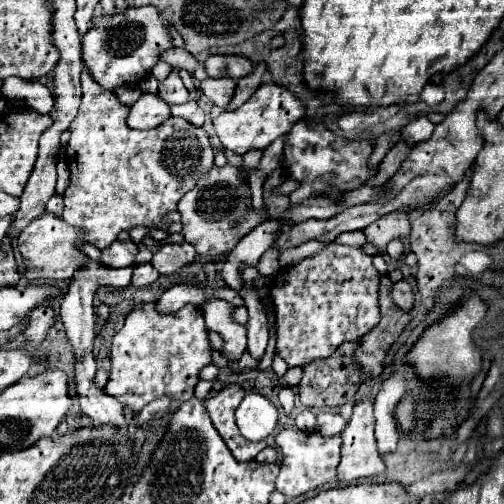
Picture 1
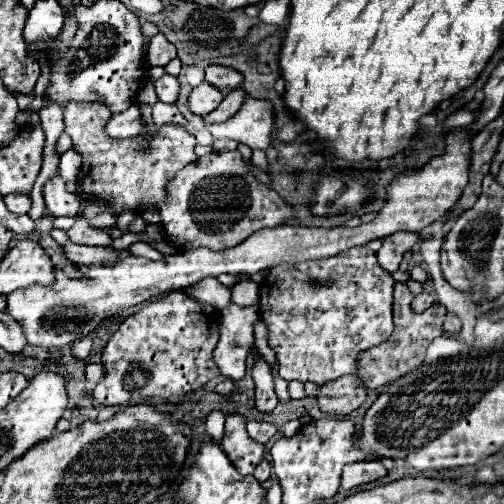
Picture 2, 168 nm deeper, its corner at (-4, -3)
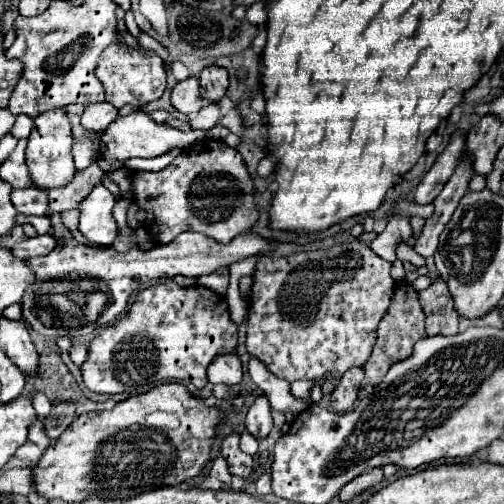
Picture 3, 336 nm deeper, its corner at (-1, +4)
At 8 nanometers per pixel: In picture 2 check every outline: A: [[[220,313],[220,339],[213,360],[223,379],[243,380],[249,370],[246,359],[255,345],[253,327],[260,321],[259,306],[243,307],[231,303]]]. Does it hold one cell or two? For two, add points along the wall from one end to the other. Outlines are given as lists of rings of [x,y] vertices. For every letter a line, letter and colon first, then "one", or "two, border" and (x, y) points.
A: one

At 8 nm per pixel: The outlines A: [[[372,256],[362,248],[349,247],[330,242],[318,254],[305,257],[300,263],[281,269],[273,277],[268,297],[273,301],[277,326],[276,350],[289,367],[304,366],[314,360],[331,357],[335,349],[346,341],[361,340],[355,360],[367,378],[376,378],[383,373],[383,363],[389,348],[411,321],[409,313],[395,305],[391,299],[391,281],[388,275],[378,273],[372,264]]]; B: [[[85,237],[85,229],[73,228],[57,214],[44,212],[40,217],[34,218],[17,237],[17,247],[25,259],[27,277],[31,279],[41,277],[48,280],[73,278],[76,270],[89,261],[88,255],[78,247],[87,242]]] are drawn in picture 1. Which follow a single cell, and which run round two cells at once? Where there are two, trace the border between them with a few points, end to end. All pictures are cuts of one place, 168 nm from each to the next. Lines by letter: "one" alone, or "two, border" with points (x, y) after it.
A: two, border (379, 274), (377, 291), (379, 319), (362, 340)
B: one

